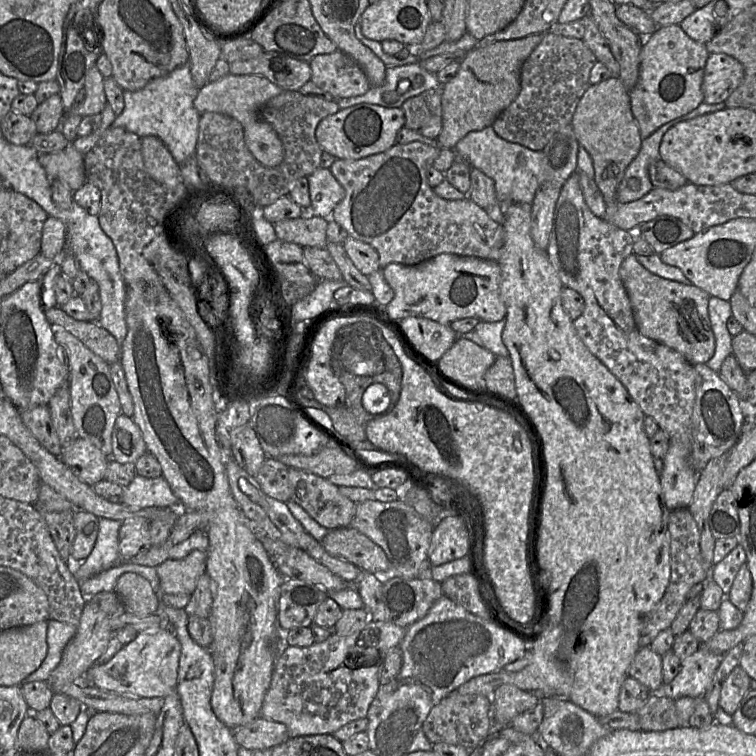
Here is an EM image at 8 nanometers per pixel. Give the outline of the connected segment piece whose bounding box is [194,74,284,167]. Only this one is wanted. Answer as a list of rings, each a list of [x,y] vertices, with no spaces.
[[[228,74],[215,82],[207,82],[199,88],[194,107],[200,113],[217,112],[235,118],[243,127],[245,143],[255,159],[266,167],[276,167],[284,159],[284,147],[273,127],[262,120],[260,110],[283,89],[259,75]]]

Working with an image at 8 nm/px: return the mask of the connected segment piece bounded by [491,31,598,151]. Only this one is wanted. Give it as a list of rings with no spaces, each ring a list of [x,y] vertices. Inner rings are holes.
[[[547,31],[521,67],[518,96],[491,127],[504,140],[543,151],[560,128],[572,123],[576,107],[591,85],[590,72],[597,61],[582,39]]]

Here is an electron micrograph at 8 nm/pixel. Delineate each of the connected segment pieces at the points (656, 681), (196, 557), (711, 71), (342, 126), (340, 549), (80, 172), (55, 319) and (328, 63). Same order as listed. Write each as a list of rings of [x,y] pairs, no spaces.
[[[649,646],[640,648],[628,668],[627,675],[638,680],[652,693],[658,692],[663,684],[662,656]]]
[[[194,550],[179,560],[166,559],[156,566],[162,594],[191,595],[197,580],[206,573],[207,554]]]
[[[710,53],[703,76],[703,102],[724,102],[741,84],[744,77],[743,65],[725,53]]]
[[[360,103],[340,109],[322,119],[315,130],[315,137],[323,151],[337,159],[361,159],[391,148],[396,143],[398,131],[404,126],[405,115],[402,107]]]
[[[352,527],[330,530],[321,544],[332,556],[353,563],[362,571],[374,574],[391,568],[384,550]]]
[[[72,144],[55,153],[39,154],[38,160],[50,179],[50,186],[51,180],[59,179],[75,192],[87,181],[84,155]]]
[[[60,307],[45,308],[44,313],[51,325],[63,327],[108,364],[114,364],[120,361],[120,344],[97,321],[75,320],[67,315]]]
[[[340,50],[329,54],[314,56],[310,62],[311,80],[319,88],[332,95],[334,99],[359,96],[370,89],[370,83],[358,63]]]

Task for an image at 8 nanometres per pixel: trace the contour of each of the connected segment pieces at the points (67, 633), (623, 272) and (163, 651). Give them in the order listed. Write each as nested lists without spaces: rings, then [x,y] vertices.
[[[49,619],[47,623],[47,655],[39,668],[31,673],[24,682],[47,681],[52,671],[59,665],[65,647],[77,631],[74,626]]]
[[[632,253],[622,262],[619,275],[627,291],[638,331],[680,353],[689,363],[707,364],[715,352],[715,337],[708,314],[709,294],[693,284],[683,284],[648,271]]]
[[[168,627],[138,633],[106,663],[96,663],[88,672],[91,684],[107,692],[126,697],[165,698],[176,691],[181,645]]]

